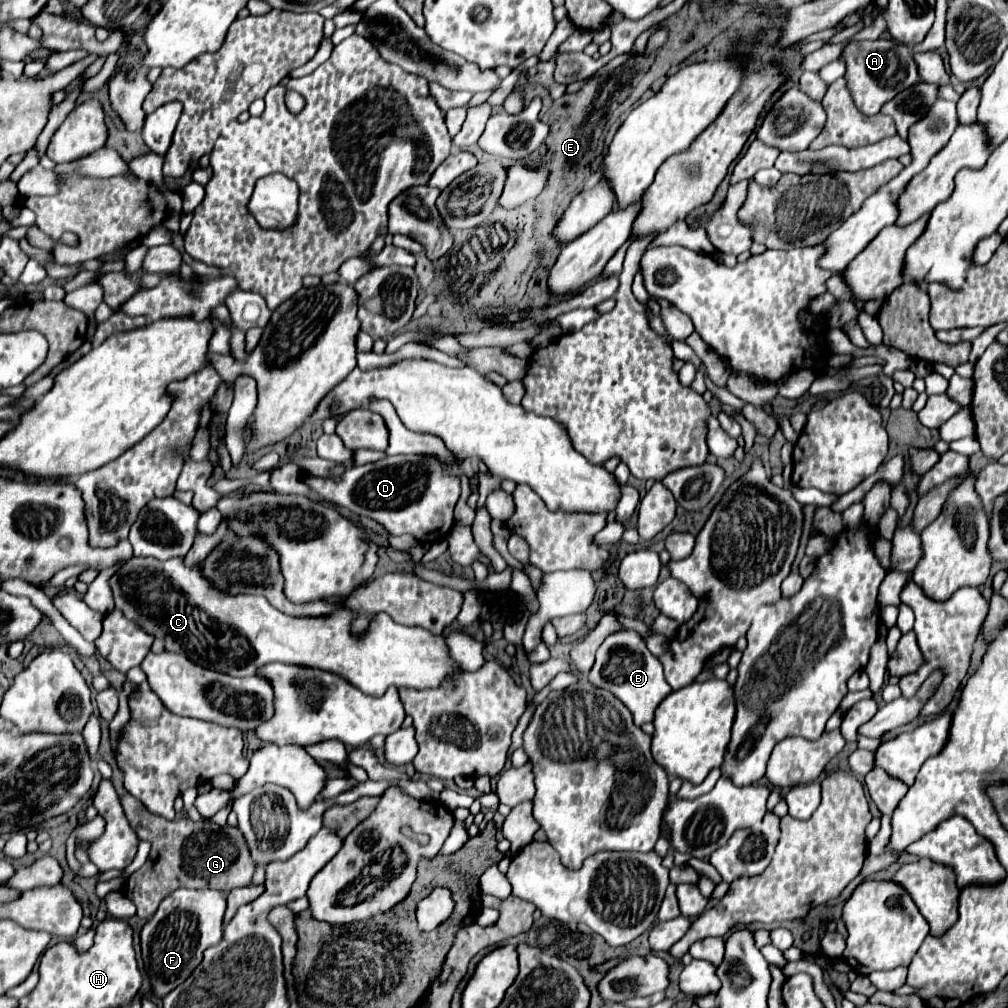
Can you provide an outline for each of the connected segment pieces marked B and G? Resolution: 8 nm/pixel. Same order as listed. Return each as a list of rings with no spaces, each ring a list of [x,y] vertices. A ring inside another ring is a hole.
[[[622,629],[604,639],[604,643],[596,651],[594,667],[590,669],[588,681],[600,689],[614,693],[634,715],[634,723],[640,727],[652,721],[652,711],[660,705],[660,701],[672,691],[672,687],[664,679],[664,669],[658,657],[654,657],[638,631]]]
[[[122,797],[124,813],[140,839],[148,839],[152,843],[150,857],[142,869],[132,873],[124,883],[124,895],[134,901],[138,907],[138,917],[148,921],[160,901],[168,897],[170,891],[176,889],[216,889],[222,893],[230,893],[234,889],[234,879],[244,879],[244,885],[250,883],[254,873],[254,863],[250,859],[250,851],[244,843],[244,837],[236,827],[216,827],[208,823],[194,823],[190,819],[162,819],[160,815],[152,815],[136,797]]]

